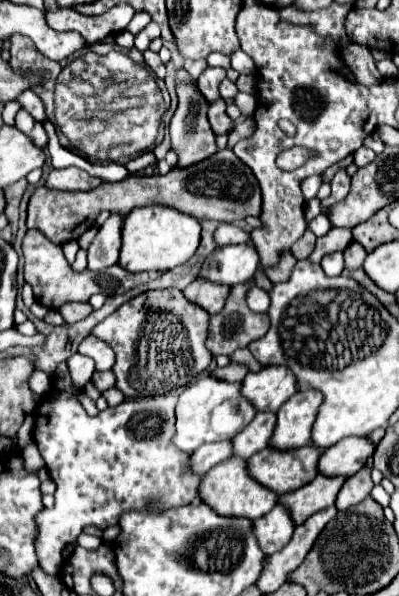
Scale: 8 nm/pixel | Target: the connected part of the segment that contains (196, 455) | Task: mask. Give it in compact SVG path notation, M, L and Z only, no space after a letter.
M231 440L229 442L215 442L215 444L205 444L197 448L191 456L191 468L199 476L207 474L215 464L231 458Z

